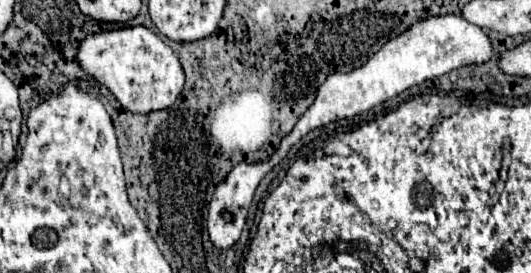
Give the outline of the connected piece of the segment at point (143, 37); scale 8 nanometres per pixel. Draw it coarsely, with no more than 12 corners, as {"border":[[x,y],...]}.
{"border":[[146,26],[88,36],[80,66],[134,114],[184,90],[174,50]]}

